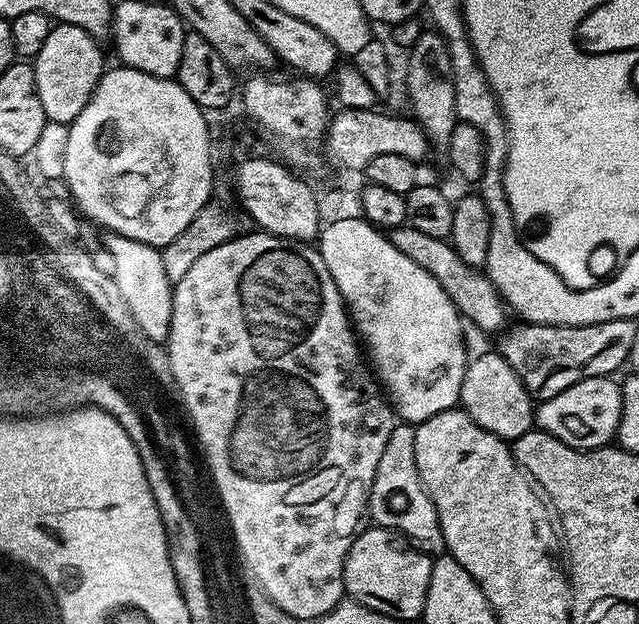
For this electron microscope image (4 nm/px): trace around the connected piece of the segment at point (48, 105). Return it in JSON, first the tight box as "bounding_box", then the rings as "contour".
{"bounding_box":[32,25,106,125],"contour":[[[53,25],[41,52],[32,62],[38,96],[51,123],[69,125],[88,103],[106,66],[99,46],[97,39],[77,25]]]}

